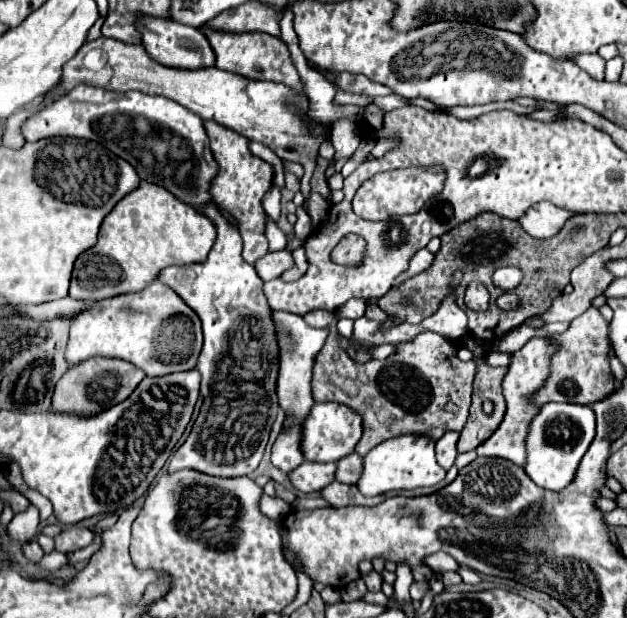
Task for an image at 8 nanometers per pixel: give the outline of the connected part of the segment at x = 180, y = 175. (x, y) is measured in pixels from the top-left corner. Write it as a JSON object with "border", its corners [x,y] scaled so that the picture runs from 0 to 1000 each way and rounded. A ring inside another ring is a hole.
{"border":[[[126,138],[110,154],[85,163],[69,180],[49,186],[33,202],[33,215],[37,215],[40,228],[62,228],[62,225],[91,222],[91,218],[132,222],[132,225],[155,228],[164,238],[171,238],[174,244],[180,244],[183,251],[203,257],[215,270],[215,277],[222,280],[225,290],[263,303],[279,319],[285,319],[292,328],[298,328],[305,335],[321,335],[324,328],[337,325],[337,316],[330,312],[330,306],[333,306],[333,293],[343,286],[346,270],[333,248],[333,225],[330,225],[324,196],[317,193],[317,186],[305,183],[301,176],[289,173],[279,163],[270,163],[266,157],[244,157],[244,154],[228,154],[219,147],[190,154],[190,150],[158,144],[158,141]],[[222,202],[244,202],[244,212],[238,218],[222,218]]]}

